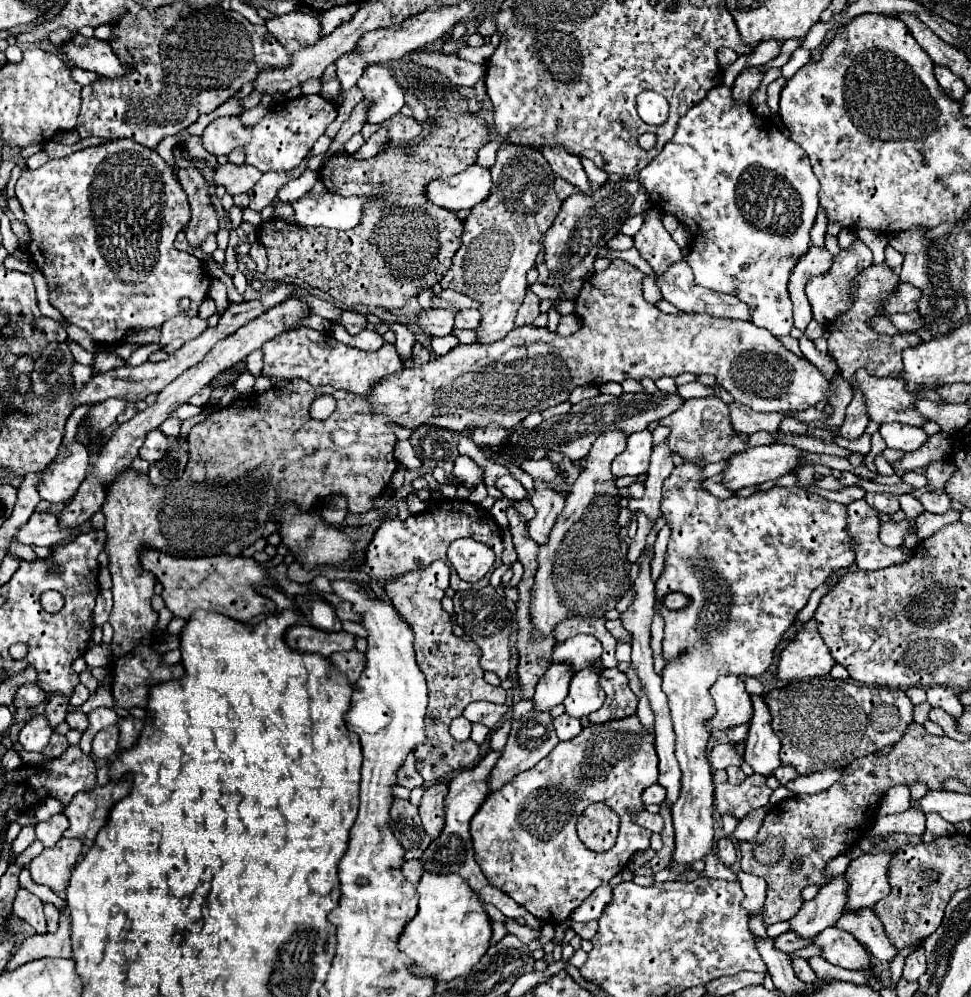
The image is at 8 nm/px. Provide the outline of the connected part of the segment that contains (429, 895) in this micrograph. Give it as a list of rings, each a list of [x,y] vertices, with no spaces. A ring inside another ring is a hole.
[[[423,873],[417,883],[417,893],[421,895],[419,911],[405,925],[399,939],[399,949],[411,953],[411,973],[435,981],[449,981],[469,973],[485,955],[491,939],[491,923],[481,901],[459,875]]]

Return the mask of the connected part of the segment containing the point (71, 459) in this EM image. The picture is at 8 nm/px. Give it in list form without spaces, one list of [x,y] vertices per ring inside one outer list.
[[[89,405],[75,407],[65,423],[63,443],[69,447],[69,457],[61,463],[53,463],[39,483],[39,495],[51,503],[67,503],[77,493],[79,485],[89,473],[89,449],[83,443],[77,443],[77,417],[85,417]]]

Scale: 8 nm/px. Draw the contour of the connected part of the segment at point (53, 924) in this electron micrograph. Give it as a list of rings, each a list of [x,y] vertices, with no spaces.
[[[45,903],[45,919],[47,919],[47,931],[57,931],[57,923],[59,923],[59,909],[51,903]]]

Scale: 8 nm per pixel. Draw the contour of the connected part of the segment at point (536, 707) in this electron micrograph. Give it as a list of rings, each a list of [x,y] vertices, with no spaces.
[[[567,663],[561,665],[551,665],[547,673],[539,679],[535,695],[533,695],[533,711],[539,713],[549,713],[553,707],[561,705],[563,699],[567,697],[569,691],[569,681],[573,673]]]

